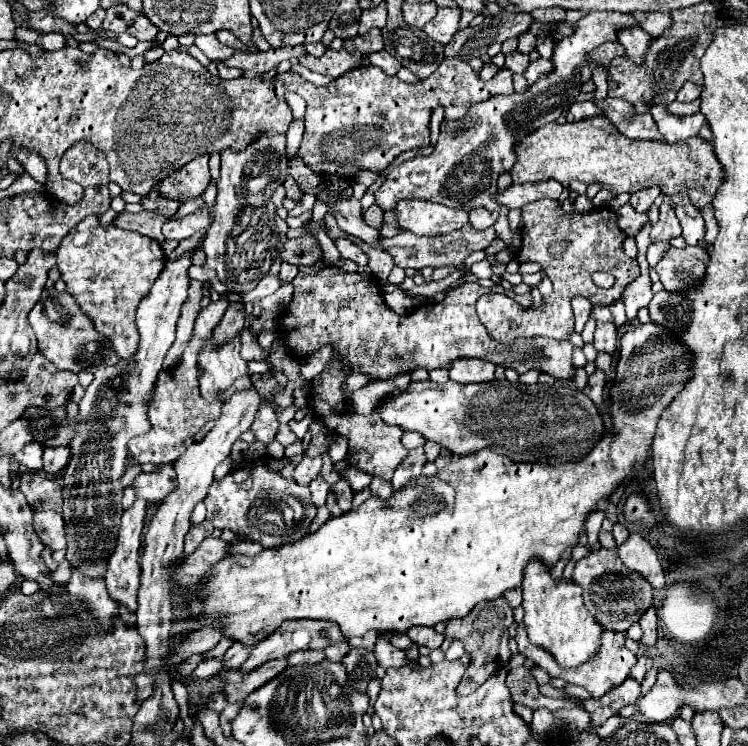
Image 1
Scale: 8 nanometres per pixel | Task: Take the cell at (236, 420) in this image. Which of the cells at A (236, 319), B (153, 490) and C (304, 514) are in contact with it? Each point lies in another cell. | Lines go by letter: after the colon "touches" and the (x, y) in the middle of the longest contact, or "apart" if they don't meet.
A: apart
B: touches (174, 488)
C: touches (209, 489)

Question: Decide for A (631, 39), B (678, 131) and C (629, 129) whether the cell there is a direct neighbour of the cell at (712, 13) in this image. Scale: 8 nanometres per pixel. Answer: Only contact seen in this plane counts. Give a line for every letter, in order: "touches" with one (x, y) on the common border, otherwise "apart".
A: touches (644, 54)
B: touches (656, 104)
C: touches (629, 102)

